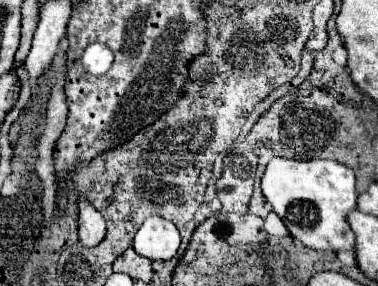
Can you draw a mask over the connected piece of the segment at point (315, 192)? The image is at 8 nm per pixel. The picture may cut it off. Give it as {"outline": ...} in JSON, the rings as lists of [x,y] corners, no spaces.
{"outline":[[[274,157],[266,173],[262,177],[262,193],[266,201],[272,205],[274,213],[284,221],[290,235],[300,239],[306,247],[316,251],[354,251],[356,247],[356,235],[348,225],[348,215],[356,209],[356,185],[354,185],[354,171],[338,161],[324,161],[324,159],[312,159],[312,161],[294,161],[294,159],[280,159]]]}

